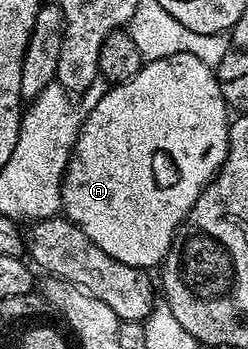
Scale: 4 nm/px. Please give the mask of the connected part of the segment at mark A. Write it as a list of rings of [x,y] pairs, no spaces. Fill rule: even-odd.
[[[171,54],[162,60],[151,60],[142,63],[139,74],[135,74],[127,82],[114,84],[97,100],[97,105],[90,110],[89,116],[84,117],[81,125],[81,132],[77,136],[77,141],[73,147],[73,157],[69,159],[69,165],[63,178],[61,187],[61,212],[65,219],[70,220],[103,254],[111,254],[119,262],[127,262],[127,266],[153,270],[164,260],[169,248],[173,245],[173,237],[178,228],[180,228],[185,215],[192,210],[199,194],[211,183],[213,177],[223,166],[227,158],[229,149],[229,125],[231,123],[231,109],[223,98],[223,90],[219,90],[217,73],[210,65],[199,62],[195,54]]]

